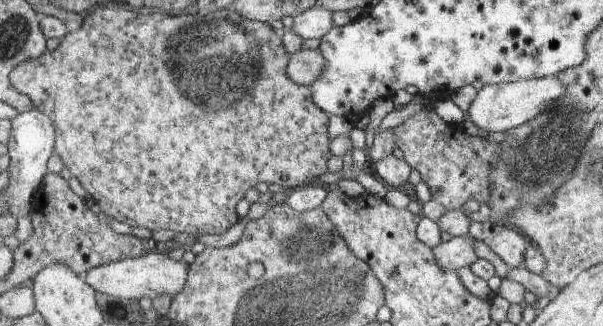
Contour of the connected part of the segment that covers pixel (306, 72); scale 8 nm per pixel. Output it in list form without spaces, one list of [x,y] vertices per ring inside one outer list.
[[[302,49],[291,54],[287,75],[299,85],[311,86],[325,69],[325,57],[321,49]]]

